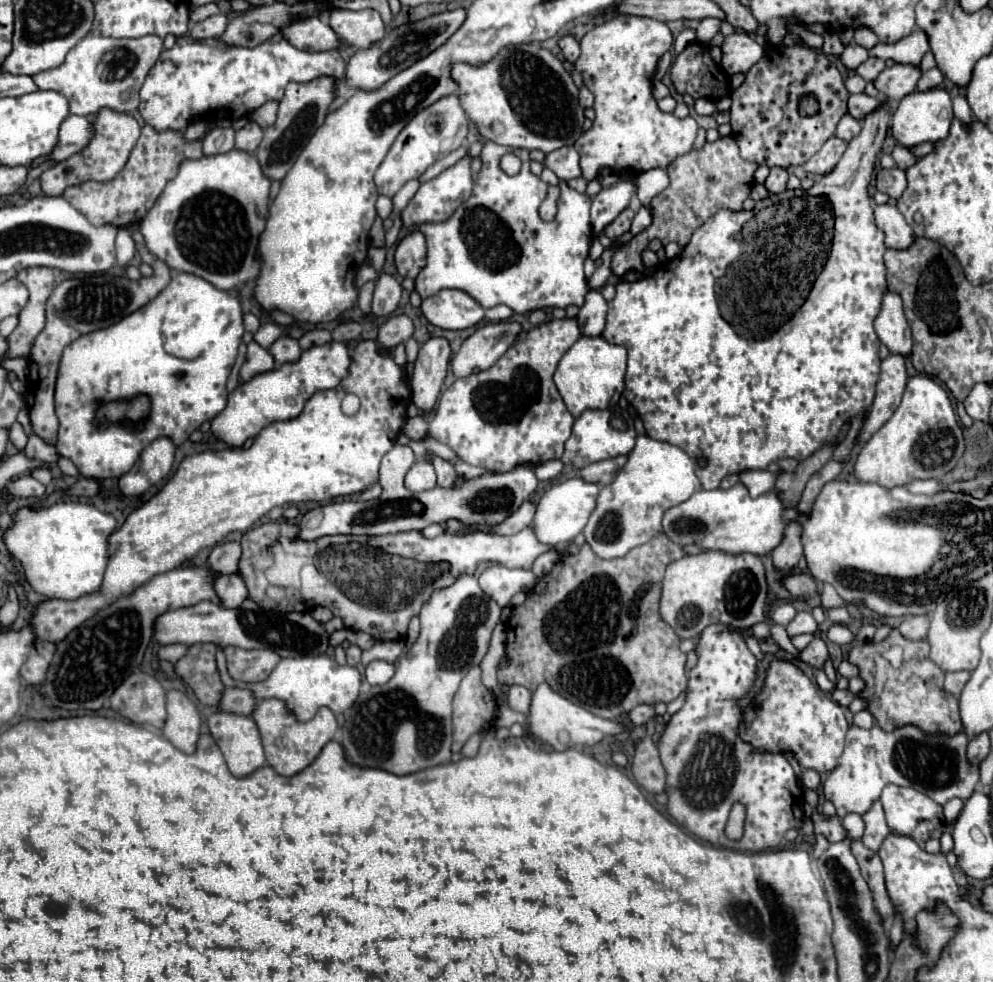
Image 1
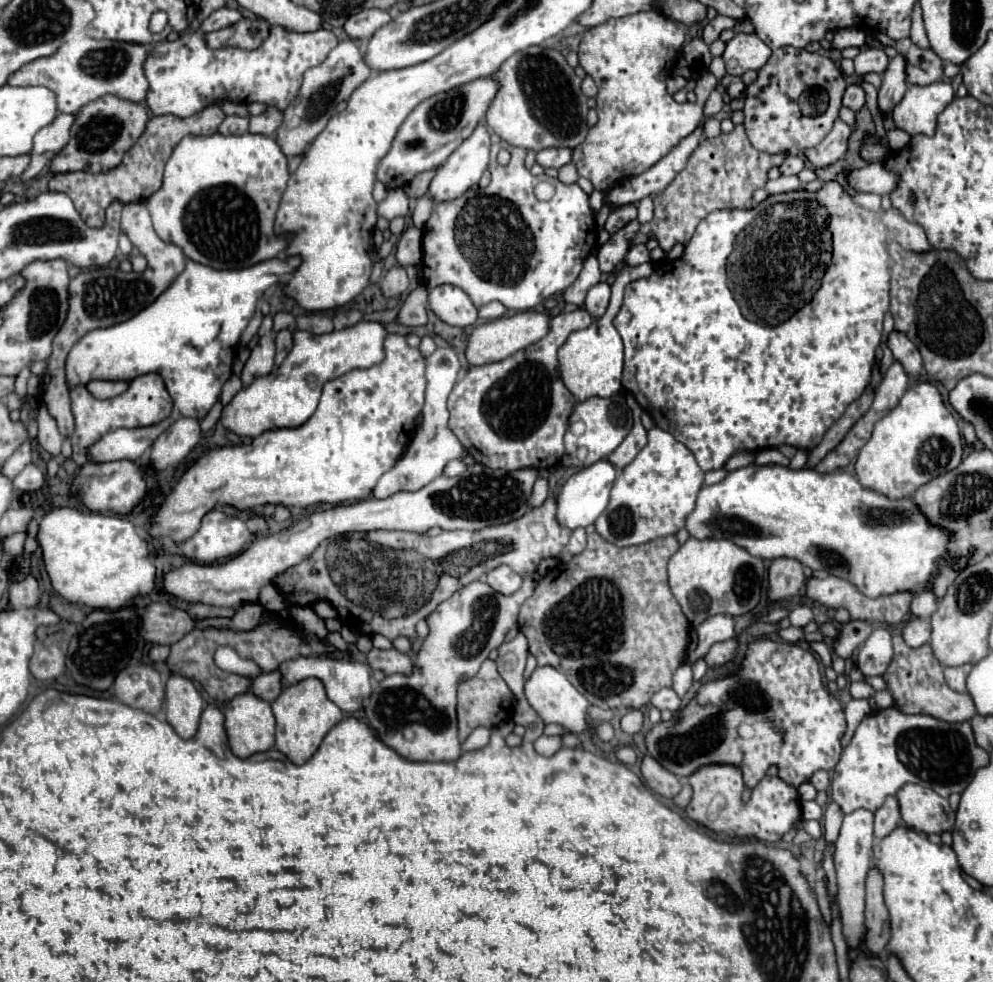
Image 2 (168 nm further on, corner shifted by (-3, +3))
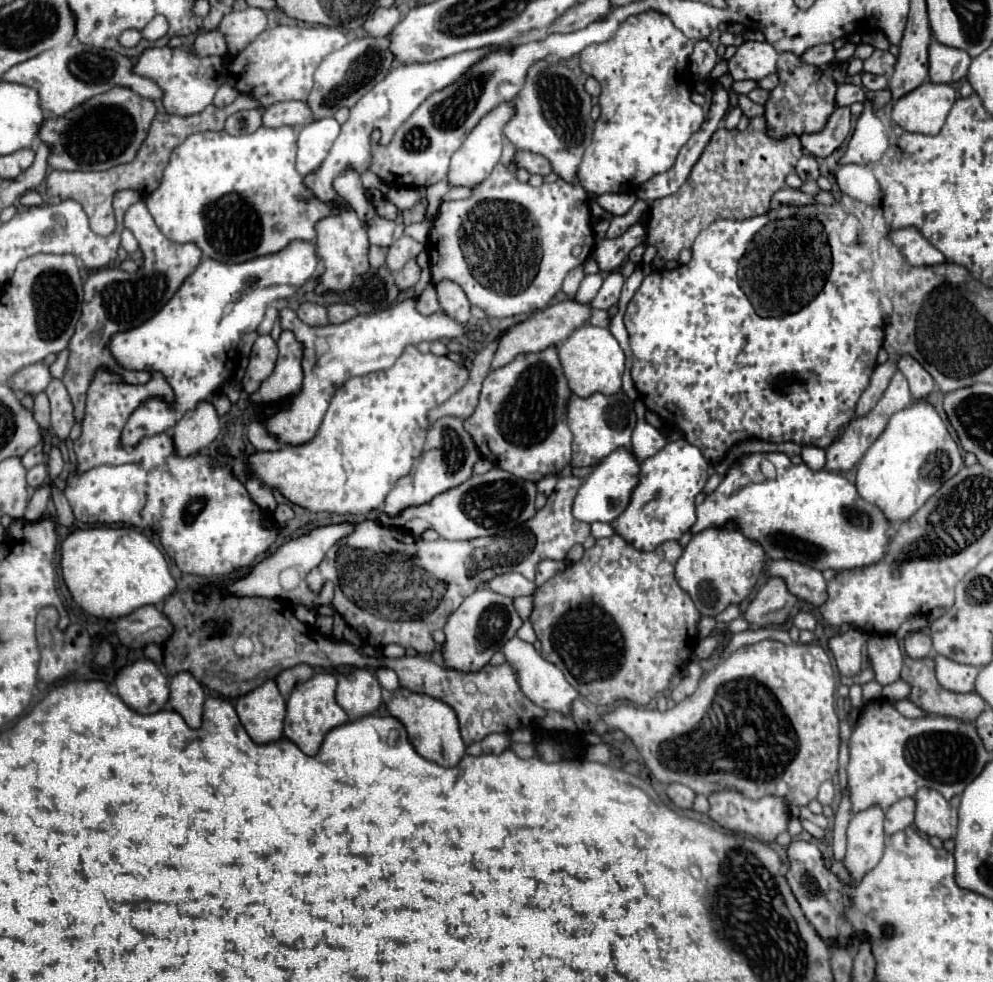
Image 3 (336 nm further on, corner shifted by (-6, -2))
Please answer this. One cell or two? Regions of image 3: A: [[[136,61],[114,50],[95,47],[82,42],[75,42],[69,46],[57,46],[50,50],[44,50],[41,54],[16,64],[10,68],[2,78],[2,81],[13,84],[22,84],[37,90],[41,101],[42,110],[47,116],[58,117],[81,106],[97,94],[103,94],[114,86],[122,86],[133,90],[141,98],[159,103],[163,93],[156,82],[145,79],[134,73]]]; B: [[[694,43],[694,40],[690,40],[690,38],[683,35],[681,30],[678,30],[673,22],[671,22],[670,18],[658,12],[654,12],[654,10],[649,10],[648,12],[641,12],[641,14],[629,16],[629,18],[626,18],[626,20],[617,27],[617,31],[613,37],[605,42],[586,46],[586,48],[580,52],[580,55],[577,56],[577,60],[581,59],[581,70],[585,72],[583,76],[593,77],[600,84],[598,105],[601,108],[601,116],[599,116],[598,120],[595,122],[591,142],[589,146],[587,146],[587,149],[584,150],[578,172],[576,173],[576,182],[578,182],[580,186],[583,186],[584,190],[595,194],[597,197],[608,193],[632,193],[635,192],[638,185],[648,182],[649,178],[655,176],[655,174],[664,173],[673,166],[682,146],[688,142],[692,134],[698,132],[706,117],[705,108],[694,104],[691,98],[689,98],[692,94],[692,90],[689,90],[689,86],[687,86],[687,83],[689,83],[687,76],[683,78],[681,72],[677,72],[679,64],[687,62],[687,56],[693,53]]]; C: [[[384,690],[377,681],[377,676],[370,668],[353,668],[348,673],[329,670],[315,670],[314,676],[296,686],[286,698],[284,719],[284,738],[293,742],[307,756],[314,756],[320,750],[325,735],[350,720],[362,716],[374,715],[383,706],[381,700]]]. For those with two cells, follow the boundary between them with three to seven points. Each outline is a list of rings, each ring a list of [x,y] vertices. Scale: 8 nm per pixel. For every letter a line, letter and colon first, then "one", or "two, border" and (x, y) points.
A: one
B: one
C: two, border (335, 672), (336, 703), (351, 719)

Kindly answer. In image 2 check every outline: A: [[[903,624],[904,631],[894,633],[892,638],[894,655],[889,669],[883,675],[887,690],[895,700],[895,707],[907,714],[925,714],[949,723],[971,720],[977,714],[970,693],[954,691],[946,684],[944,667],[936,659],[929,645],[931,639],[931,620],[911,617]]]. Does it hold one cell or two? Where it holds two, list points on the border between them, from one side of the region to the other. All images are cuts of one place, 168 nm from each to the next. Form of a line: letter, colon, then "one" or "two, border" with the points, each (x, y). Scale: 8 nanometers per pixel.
A: two, border (899, 631), (903, 640), (909, 646), (916, 647), (924, 643), (928, 644)

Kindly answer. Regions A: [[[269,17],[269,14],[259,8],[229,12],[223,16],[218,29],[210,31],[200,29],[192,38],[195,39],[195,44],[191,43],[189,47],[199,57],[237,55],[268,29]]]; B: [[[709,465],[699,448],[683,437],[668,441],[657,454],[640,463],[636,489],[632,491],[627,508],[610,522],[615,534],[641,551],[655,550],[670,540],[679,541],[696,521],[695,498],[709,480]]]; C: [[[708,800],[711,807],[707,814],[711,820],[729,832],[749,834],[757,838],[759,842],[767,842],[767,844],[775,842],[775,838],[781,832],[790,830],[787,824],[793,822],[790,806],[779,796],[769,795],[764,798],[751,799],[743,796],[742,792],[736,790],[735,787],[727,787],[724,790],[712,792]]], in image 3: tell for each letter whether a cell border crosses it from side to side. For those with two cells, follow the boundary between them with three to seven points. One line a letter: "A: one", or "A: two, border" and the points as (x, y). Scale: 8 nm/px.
A: two, border (218, 28), (225, 38), (229, 55)
B: one
C: one

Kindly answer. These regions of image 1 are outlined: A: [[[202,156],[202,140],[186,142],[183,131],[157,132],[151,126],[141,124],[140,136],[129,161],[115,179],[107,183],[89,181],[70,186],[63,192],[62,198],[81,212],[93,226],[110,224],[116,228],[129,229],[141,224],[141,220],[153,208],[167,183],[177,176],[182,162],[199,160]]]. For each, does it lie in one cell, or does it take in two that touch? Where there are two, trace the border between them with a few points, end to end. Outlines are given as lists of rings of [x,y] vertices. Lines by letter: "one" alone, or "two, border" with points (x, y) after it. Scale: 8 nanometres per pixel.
A: one

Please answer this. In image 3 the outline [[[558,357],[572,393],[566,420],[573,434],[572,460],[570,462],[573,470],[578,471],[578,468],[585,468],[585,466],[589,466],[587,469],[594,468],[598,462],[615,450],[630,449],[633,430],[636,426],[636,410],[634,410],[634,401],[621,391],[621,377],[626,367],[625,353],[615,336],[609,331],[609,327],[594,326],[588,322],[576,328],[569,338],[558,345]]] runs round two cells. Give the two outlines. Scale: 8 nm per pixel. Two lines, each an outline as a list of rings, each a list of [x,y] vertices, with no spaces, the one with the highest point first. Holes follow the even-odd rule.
[[[588,322],[576,328],[569,338],[558,345],[558,357],[572,395],[588,398],[595,393],[613,395],[621,391],[625,353],[609,327],[594,326]]]
[[[622,391],[613,395],[595,393],[588,398],[571,395],[566,420],[573,434],[570,465],[574,471],[578,471],[578,468],[585,466],[589,466],[587,469],[596,467],[598,462],[619,448],[630,449],[636,426],[636,410],[634,410],[634,401]]]

